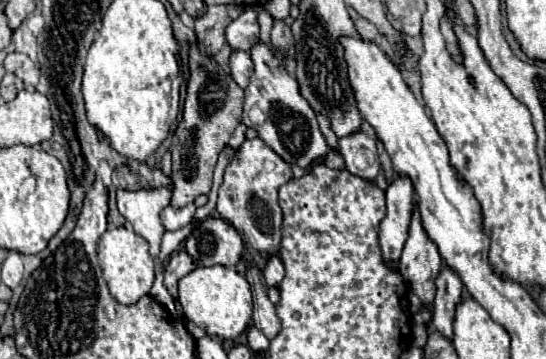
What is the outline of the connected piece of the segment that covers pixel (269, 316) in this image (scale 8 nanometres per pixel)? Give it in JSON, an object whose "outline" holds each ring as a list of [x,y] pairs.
{"outline":[[[248,266],[248,282],[252,286],[252,296],[254,296],[254,326],[258,326],[268,340],[274,340],[280,330],[280,322],[276,316],[274,304],[268,300],[266,290],[260,282],[260,272],[252,266]]]}

